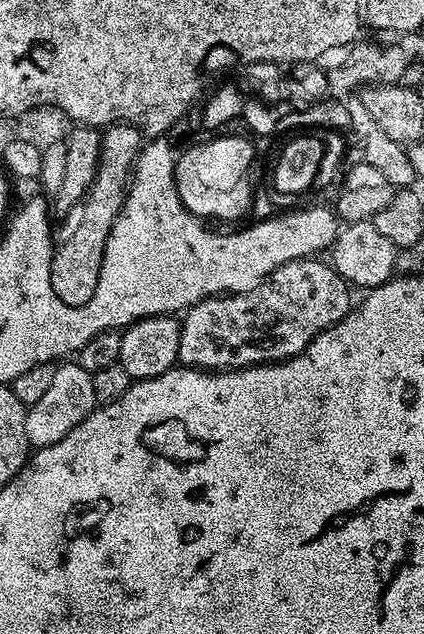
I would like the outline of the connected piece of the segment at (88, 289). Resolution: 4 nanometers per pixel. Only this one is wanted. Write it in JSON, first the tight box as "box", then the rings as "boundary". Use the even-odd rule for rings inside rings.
{"box":[49,123,142,308],"boundary":[[[118,123],[106,128],[101,137],[100,165],[96,179],[80,204],[79,215],[69,216],[58,235],[56,232],[50,254],[49,280],[52,291],[68,307],[81,308],[95,295],[107,237],[125,204],[132,169],[142,146],[142,132],[133,124]]]}

